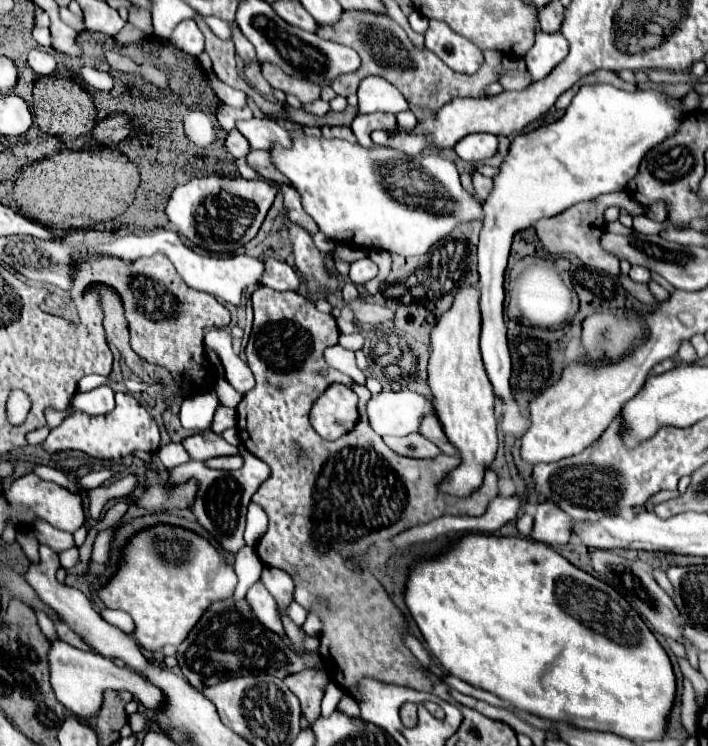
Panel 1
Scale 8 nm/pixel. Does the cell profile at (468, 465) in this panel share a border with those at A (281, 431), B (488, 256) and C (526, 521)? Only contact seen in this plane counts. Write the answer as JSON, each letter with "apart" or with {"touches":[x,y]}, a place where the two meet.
{"A":{"touches":[451,471]},"B":{"touches":[479,345]},"C":"apart"}

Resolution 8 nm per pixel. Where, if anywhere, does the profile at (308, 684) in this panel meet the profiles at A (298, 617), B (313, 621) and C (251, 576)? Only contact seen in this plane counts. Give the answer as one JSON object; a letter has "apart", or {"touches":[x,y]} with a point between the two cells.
{"A":"apart","B":"apart","C":"apart"}

